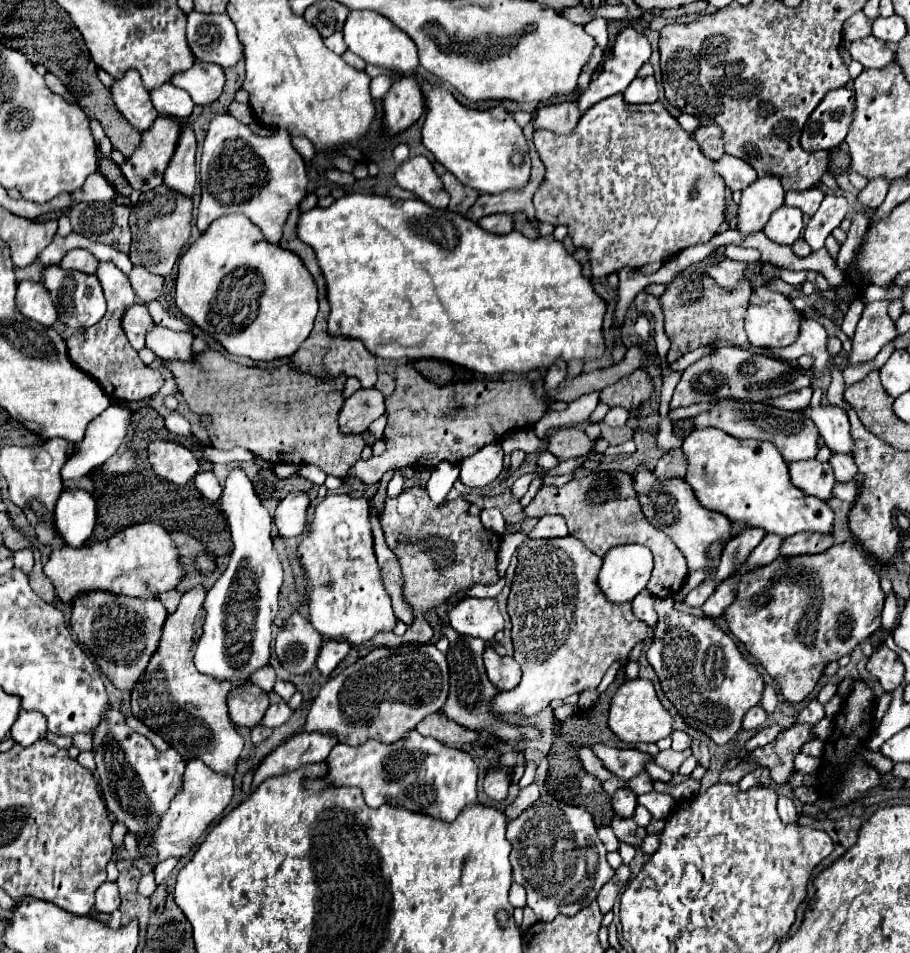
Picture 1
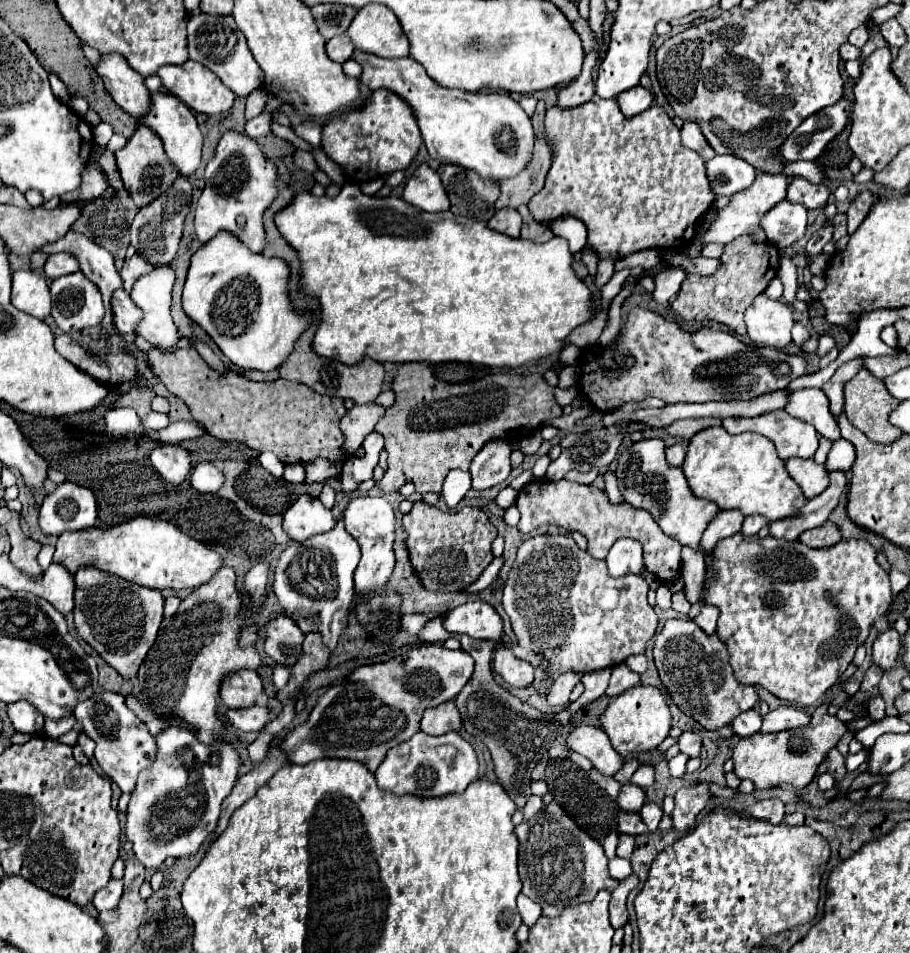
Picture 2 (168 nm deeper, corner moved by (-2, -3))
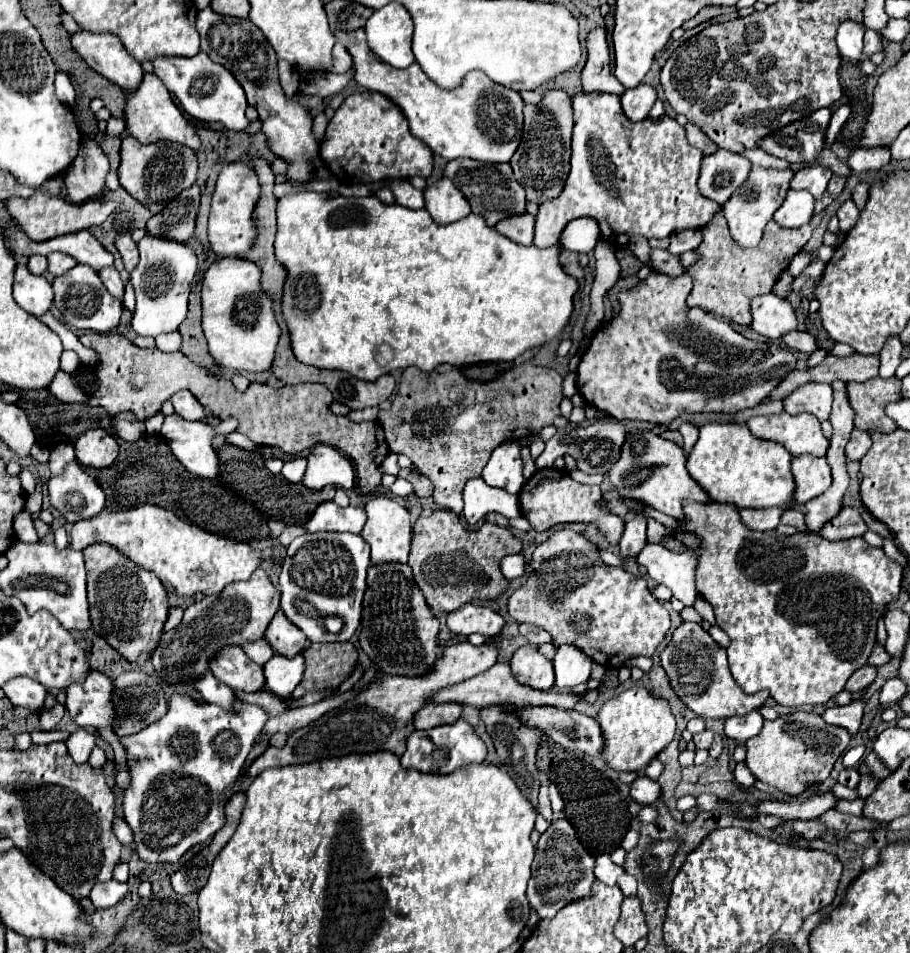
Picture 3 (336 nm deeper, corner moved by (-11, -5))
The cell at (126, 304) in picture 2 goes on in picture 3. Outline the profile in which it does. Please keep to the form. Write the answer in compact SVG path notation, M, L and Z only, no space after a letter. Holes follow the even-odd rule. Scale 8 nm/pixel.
M105 266L105 268L99 270L97 274L99 274L101 282L105 284L105 288L107 288L111 294L115 294L115 298L123 300L123 282L121 282L121 276L119 276L119 272L115 270L115 266Z

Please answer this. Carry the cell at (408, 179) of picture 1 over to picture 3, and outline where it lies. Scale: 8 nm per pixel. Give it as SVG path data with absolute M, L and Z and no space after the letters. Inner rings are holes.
M447 178L425 188L425 210L437 224L451 224L471 214L467 198Z

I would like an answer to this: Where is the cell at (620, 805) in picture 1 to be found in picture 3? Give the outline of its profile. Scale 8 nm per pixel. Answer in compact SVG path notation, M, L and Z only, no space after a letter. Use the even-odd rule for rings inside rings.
M639 776L631 784L631 798L639 804L655 804L659 800L661 786L657 780L651 780L647 776Z

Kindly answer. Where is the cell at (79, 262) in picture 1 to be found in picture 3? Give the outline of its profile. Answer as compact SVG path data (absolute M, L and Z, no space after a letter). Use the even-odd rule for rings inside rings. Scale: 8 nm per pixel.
M53 252L53 254L49 254L49 256L47 256L47 262L49 262L47 270L49 270L53 276L61 276L61 274L65 274L67 270L71 270L71 268L77 264L75 258L71 258L71 256L63 254L63 252Z

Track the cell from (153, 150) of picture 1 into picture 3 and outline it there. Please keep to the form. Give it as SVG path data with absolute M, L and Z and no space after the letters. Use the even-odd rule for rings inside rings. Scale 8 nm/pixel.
M125 136L121 142L121 162L119 162L119 184L143 206L147 206L153 214L163 210L167 202L177 198L183 190L187 190L197 178L197 156L189 146L175 142L155 142L155 144L139 144L135 138Z

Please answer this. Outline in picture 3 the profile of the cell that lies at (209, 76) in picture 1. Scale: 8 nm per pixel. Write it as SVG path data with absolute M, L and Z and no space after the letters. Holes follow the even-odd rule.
M199 52L191 58L183 56L157 56L153 60L155 74L175 96L181 108L195 120L201 122L221 122L227 130L245 130L249 126L245 118L245 92L235 76L221 64L213 62L207 52Z

